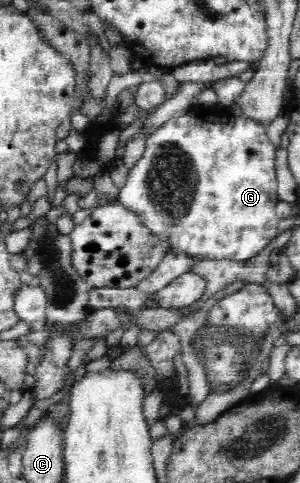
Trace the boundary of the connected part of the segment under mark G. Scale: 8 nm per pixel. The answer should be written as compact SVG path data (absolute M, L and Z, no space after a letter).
M198 106L189 109L186 113L170 118L146 139L145 150L142 157L129 169L126 184L118 193L117 200L126 208L136 211L154 234L166 235L171 239L173 249L171 253L186 253L202 260L236 260L245 262L255 257L267 247L278 235L276 227L279 219L276 216L276 205L279 201L277 195L277 173L275 172L275 151L277 150L267 136L267 126L254 121L244 115L238 117L230 111L214 106Z

